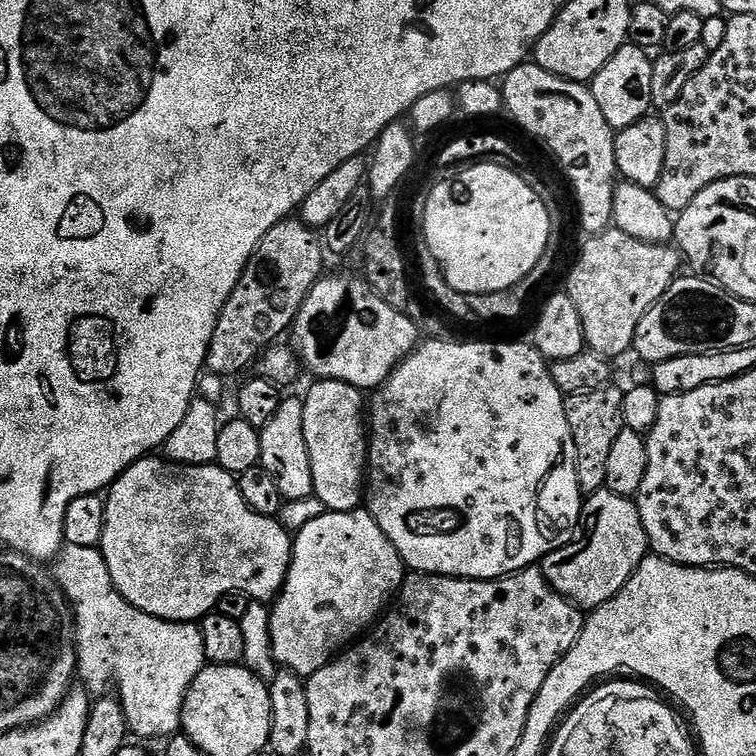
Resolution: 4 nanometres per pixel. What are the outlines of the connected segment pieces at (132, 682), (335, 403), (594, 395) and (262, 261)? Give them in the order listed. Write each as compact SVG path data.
M65 546L54 564L54 579L57 588L64 592L74 617L74 639L76 641L76 667L78 680L93 697L103 697L111 684L116 683L115 695L125 712L129 733L133 737L145 736L156 740L159 736L171 738L181 731L184 699L194 678L207 665L205 647L199 625L194 622L177 624L174 620L154 618L138 610L114 586L110 570L99 547Z
M317 379L316 385L303 397L304 417L302 426L306 430L306 450L310 450L310 470L314 478L312 491L324 503L329 512L354 512L361 507L366 488L368 466L369 429L366 427L366 396L363 391L346 382Z
M609 386L602 390L590 390L586 394L574 394L564 401L566 422L570 422L570 430L574 438L576 451L576 473L580 483L580 491L591 494L601 491L606 482L606 465L610 459L610 450L618 434L625 428L622 418L623 387Z
M299 218L278 222L262 238L258 250L254 250L234 294L230 294L218 318L208 347L207 371L231 378L243 368L251 364L253 367L266 349L275 345L279 341L276 339L295 324L302 302L325 271L324 256L326 248L318 239L317 229L309 228Z

